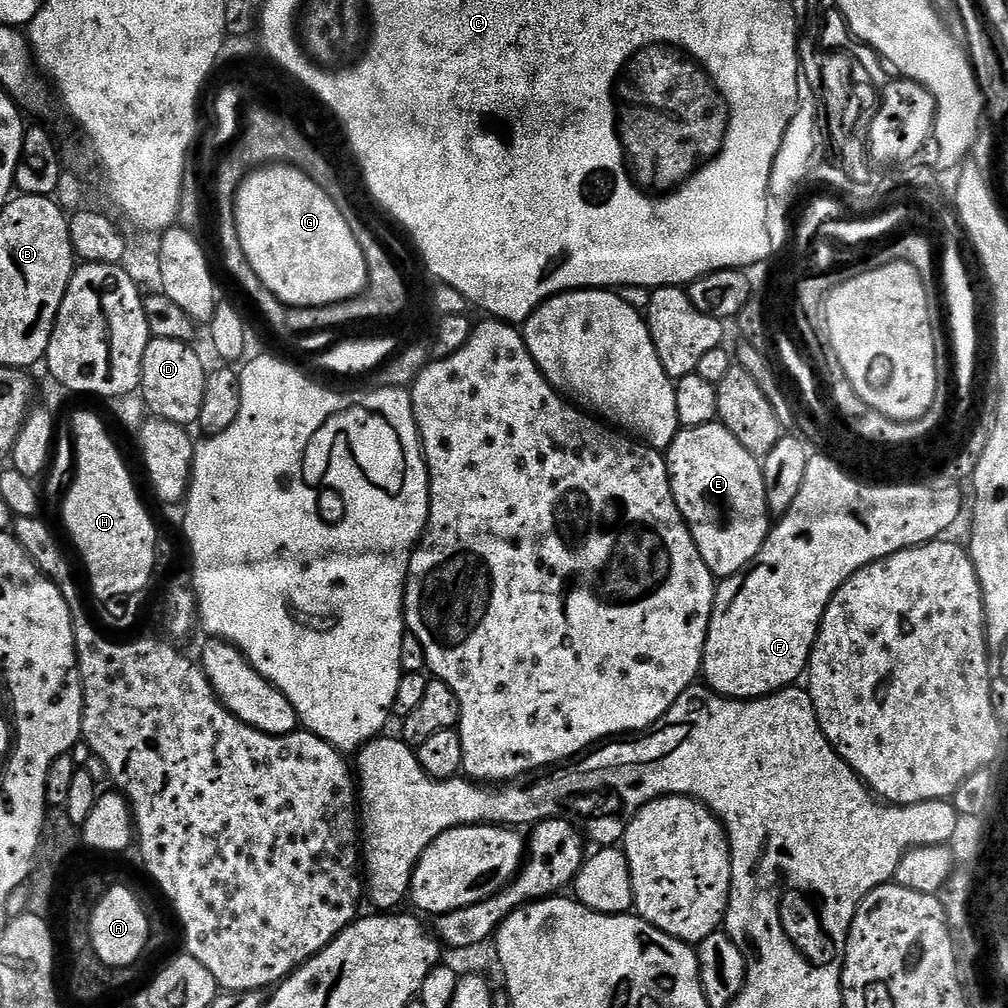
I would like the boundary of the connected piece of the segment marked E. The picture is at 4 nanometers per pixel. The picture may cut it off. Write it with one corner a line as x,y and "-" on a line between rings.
713,422
706,426
681,428
674,442
666,449
668,477
672,483
674,502
688,523
690,534
702,554
702,562
711,570
713,576
723,578
744,571
753,558
762,550
770,531
770,513
764,481
764,465
726,426

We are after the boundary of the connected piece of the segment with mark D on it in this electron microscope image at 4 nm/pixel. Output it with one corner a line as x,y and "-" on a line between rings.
170,338
149,339
146,354
142,354
142,378
139,393
155,419
192,426
202,414
202,398
206,394
209,369
204,368
192,344
174,342

